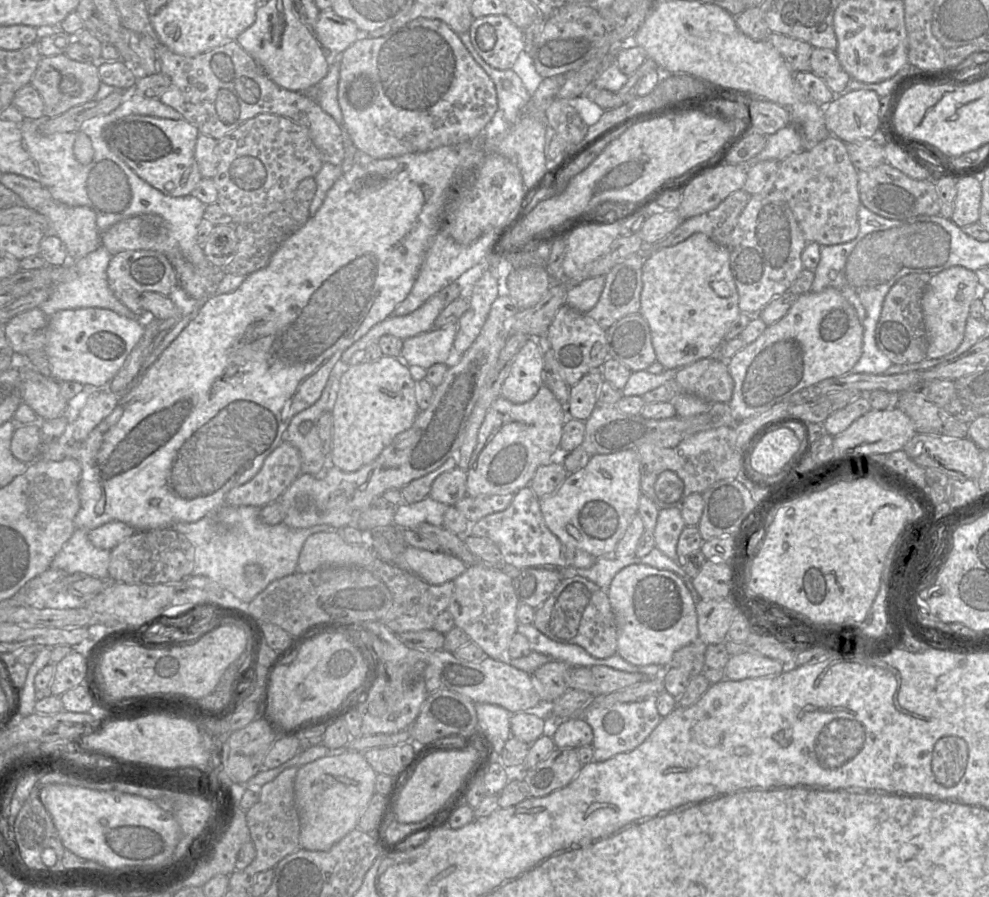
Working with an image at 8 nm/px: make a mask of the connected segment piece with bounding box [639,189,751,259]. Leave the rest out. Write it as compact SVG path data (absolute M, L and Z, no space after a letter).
M744 189L737 190L723 200L715 209L693 216L683 222L663 239L645 244L639 254L645 257L658 250L674 246L695 233L704 233L718 244L729 246L731 233L737 220L748 204L751 195Z

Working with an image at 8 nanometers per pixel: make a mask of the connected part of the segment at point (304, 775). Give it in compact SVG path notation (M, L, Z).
M346 748L330 750L329 755L300 766L294 781L300 848L328 851L357 828L361 815L376 793L376 776L363 752Z

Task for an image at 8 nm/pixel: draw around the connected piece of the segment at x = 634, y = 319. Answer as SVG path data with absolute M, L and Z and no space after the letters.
M638 312L624 316L606 330L608 358L625 365L631 372L646 370L656 361L647 320Z

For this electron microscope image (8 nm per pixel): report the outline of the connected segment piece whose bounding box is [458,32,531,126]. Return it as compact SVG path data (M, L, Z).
M469 32L459 33L458 36L473 59L494 82L497 91L498 109L504 113L506 121L512 126L531 98L521 78L512 68L498 70L487 64L473 47Z

